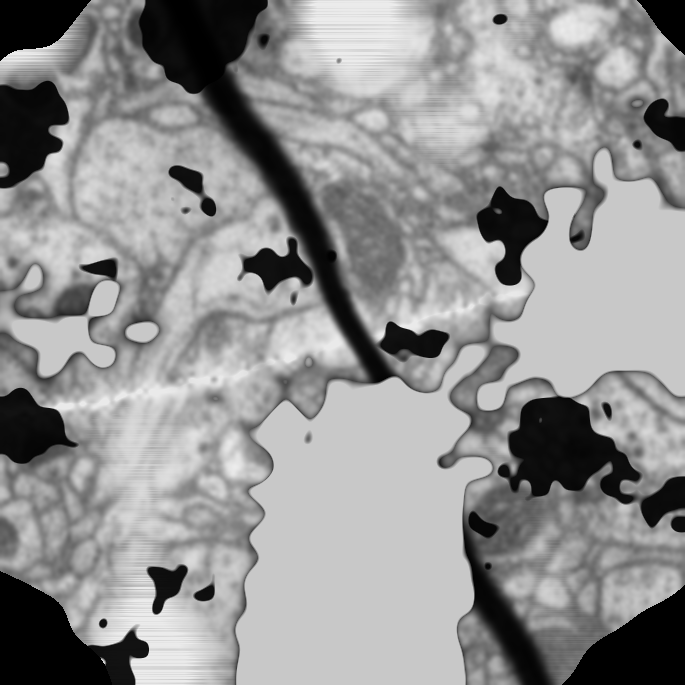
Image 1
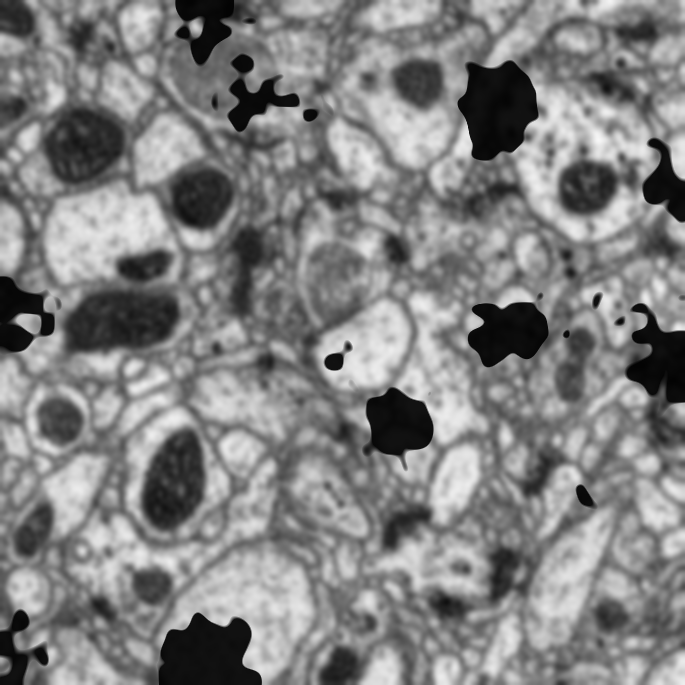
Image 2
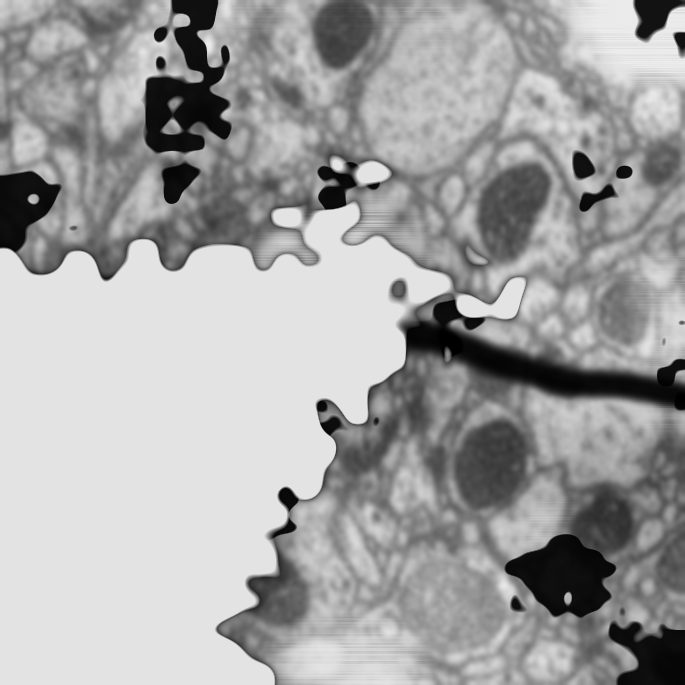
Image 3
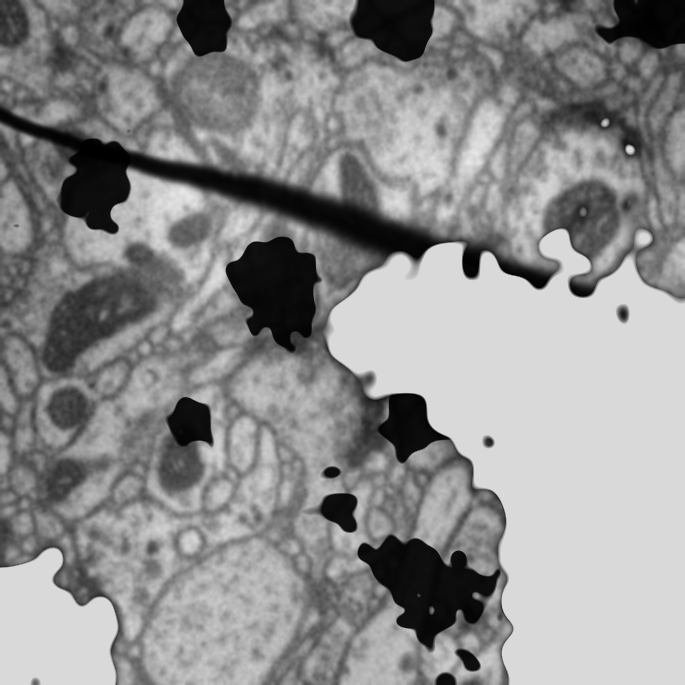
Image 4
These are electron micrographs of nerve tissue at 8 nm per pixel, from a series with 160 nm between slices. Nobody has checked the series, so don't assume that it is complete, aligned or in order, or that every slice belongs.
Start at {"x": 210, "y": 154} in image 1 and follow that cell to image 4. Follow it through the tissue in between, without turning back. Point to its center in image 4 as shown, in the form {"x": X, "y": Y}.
{"x": 214, "y": 635}

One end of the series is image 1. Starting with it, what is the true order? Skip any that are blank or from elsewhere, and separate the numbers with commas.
1, 3, 2, 4

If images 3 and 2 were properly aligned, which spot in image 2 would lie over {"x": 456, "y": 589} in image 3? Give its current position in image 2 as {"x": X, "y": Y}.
{"x": 222, "y": 93}

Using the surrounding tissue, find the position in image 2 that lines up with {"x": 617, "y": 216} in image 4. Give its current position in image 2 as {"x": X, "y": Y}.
{"x": 628, "y": 185}

